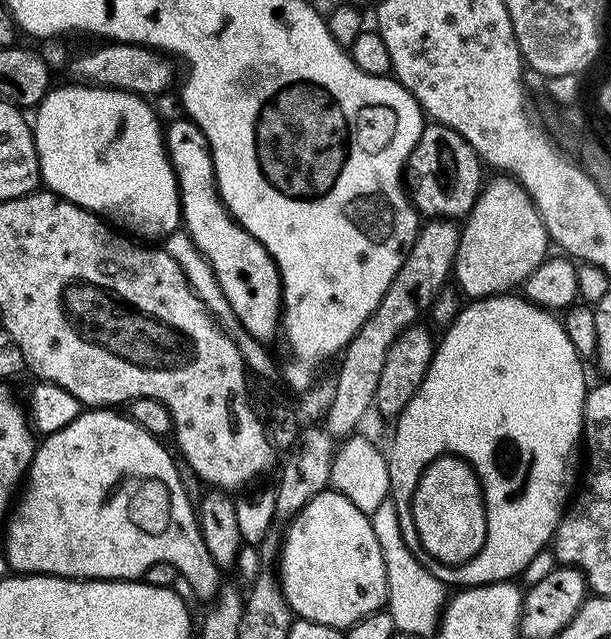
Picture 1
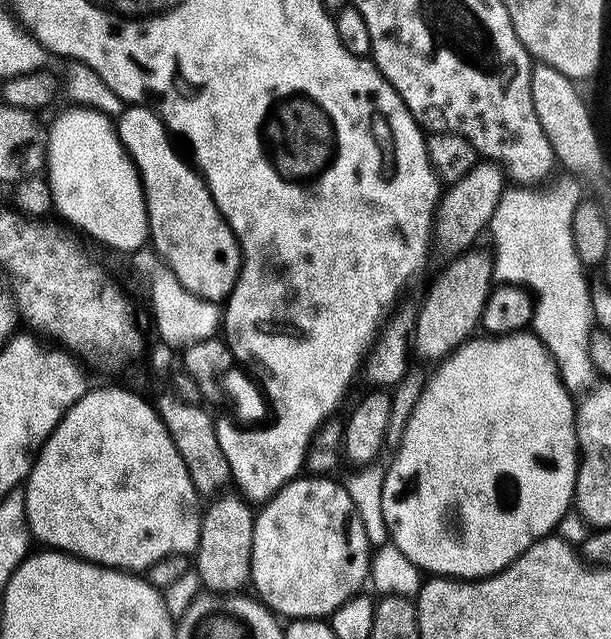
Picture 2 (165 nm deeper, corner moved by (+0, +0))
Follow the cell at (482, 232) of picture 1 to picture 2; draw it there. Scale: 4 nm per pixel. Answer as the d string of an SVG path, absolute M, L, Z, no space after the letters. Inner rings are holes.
M469 250L451 257L445 263L448 265L437 274L436 281L429 288L424 298L424 306L422 304L419 307L414 352L424 360L443 360L461 344L473 339L474 333L480 328L482 310L494 287L494 260L489 253L487 256L484 252L476 251Z

